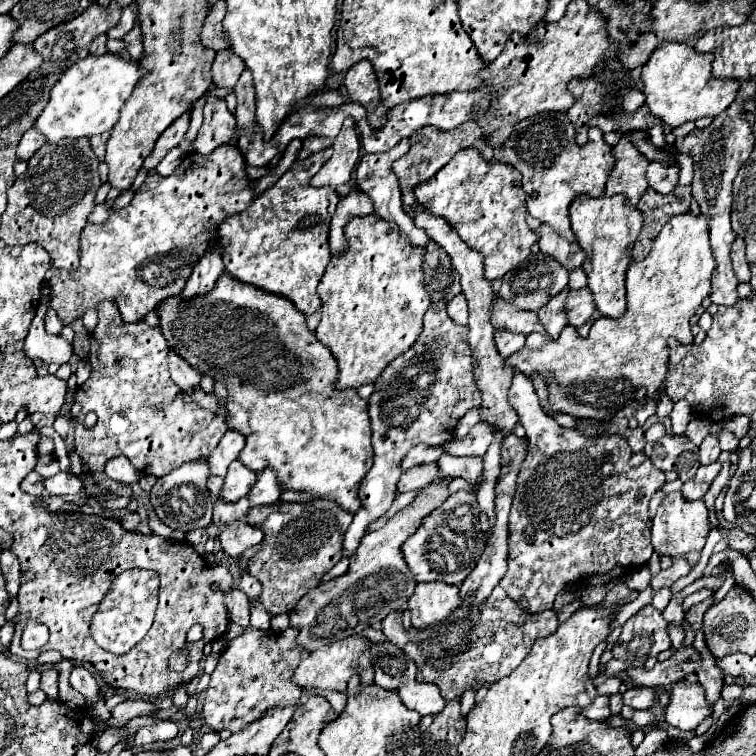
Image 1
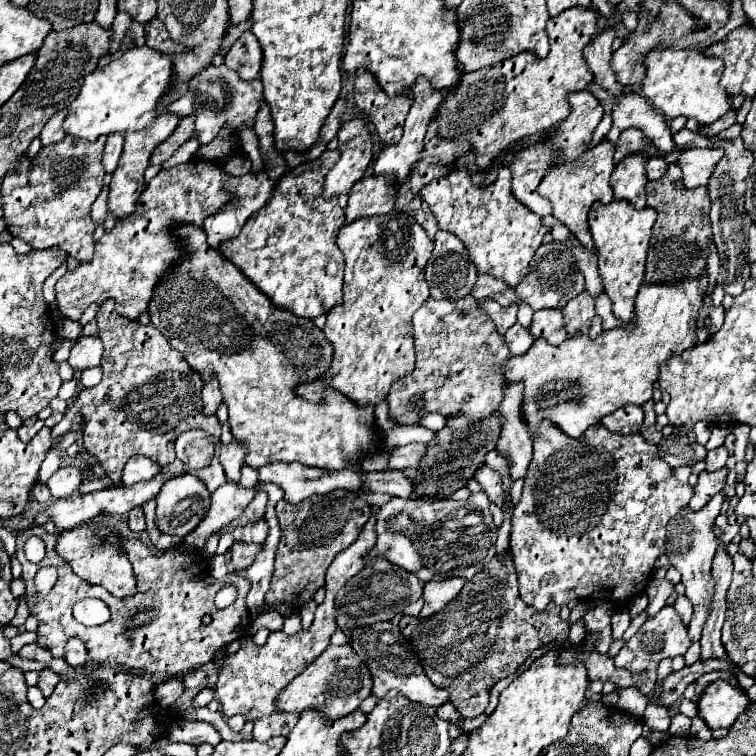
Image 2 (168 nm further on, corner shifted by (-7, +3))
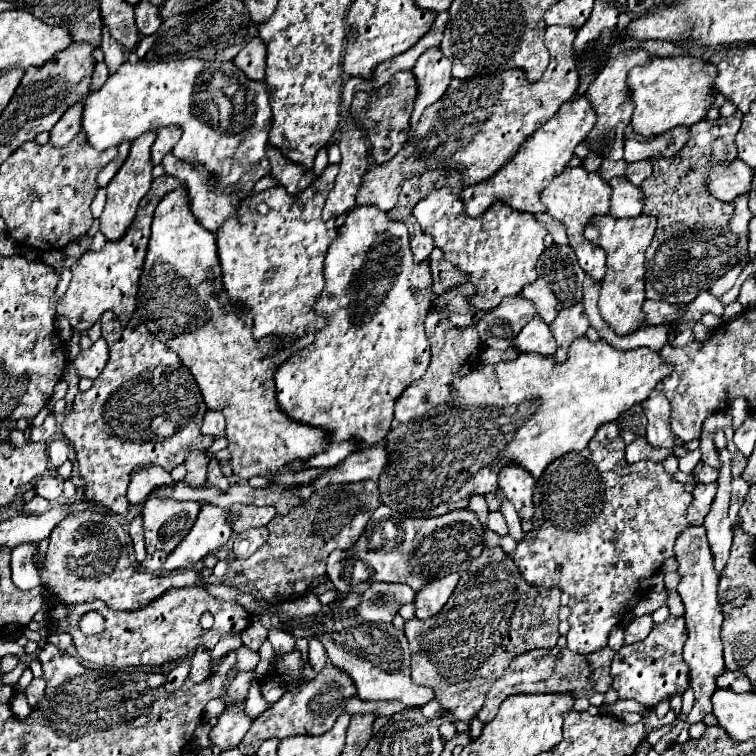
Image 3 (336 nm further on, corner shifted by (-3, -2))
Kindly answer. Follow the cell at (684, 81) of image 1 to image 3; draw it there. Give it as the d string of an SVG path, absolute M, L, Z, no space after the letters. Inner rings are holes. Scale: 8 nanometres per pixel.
M696 56L678 58L650 58L648 64L636 66L628 72L628 88L634 100L632 128L634 132L650 138L660 136L680 124L694 124L706 118L708 108L714 104L716 66Z

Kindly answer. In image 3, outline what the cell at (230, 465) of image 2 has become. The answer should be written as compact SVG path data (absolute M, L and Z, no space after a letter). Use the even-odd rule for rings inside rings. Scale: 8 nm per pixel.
M210 460L210 464L208 464L208 484L220 488L222 492L226 492L230 488L228 476L222 472L222 464L218 460Z

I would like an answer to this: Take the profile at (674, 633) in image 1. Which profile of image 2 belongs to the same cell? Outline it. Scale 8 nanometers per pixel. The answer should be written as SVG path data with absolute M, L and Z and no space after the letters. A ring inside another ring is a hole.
M678 595L676 603L674 603L674 609L676 609L676 613L682 617L682 621L688 625L690 619L692 619L692 603L688 601L686 595Z

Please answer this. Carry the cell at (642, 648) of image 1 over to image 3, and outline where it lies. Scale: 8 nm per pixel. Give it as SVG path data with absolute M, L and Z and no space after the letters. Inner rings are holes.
M668 618L662 624L656 624L652 632L632 646L622 646L612 660L612 688L620 694L622 700L630 698L646 708L656 706L662 698L670 698L676 692L684 692L688 686L688 666L682 658L682 648L686 642L686 624L684 618Z

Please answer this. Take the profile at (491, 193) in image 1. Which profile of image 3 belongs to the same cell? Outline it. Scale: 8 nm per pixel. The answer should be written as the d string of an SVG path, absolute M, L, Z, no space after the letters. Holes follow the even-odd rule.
M450 188L432 190L414 206L412 214L422 226L422 232L434 238L446 260L466 272L470 282L480 288L478 296L472 300L476 310L492 310L504 296L516 296L524 284L536 280L534 266L544 250L544 236L548 230L546 224L538 222L532 214L512 210L504 202L494 202L482 216L472 218L464 212L464 202L452 194Z

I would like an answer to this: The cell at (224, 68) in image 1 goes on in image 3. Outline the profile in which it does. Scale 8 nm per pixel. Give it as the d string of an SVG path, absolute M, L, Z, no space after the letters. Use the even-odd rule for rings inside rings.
M252 38L232 60L250 80L264 80L266 46L260 38Z

